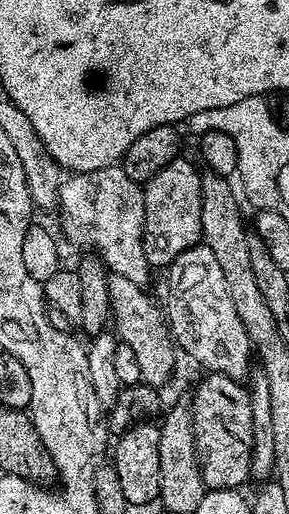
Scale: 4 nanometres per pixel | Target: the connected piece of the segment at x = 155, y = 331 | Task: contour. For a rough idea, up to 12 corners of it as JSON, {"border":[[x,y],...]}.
{"border":[[111,275],[112,326],[136,354],[141,383],[161,389],[176,345],[140,284]]}

